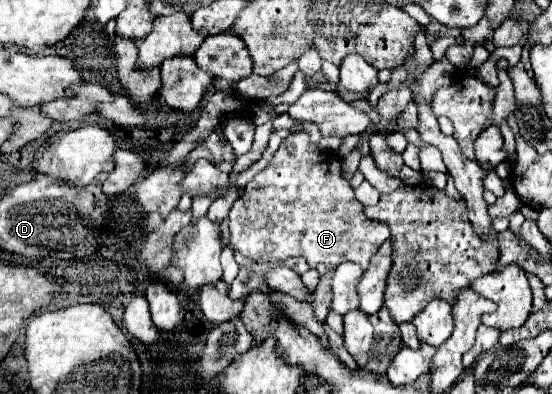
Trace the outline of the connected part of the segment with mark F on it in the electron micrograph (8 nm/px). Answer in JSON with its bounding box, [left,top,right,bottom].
[229,132,391,270]

